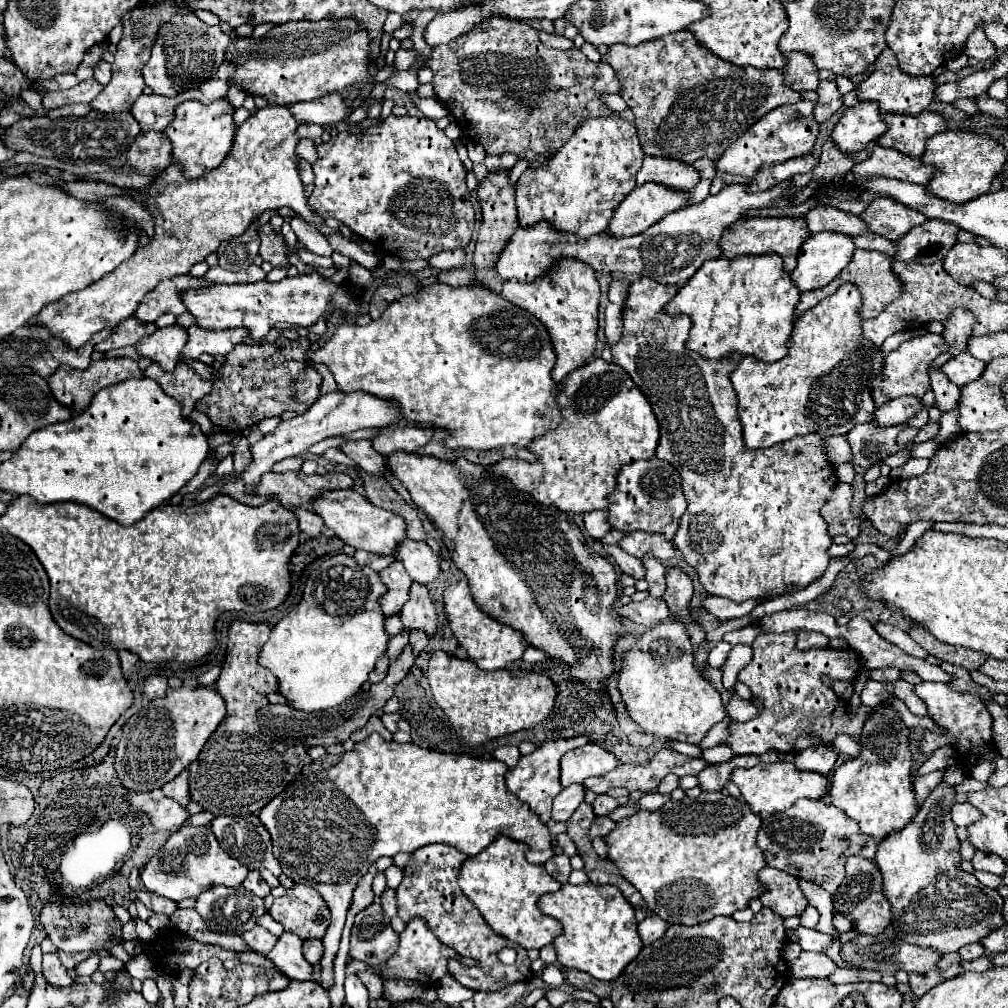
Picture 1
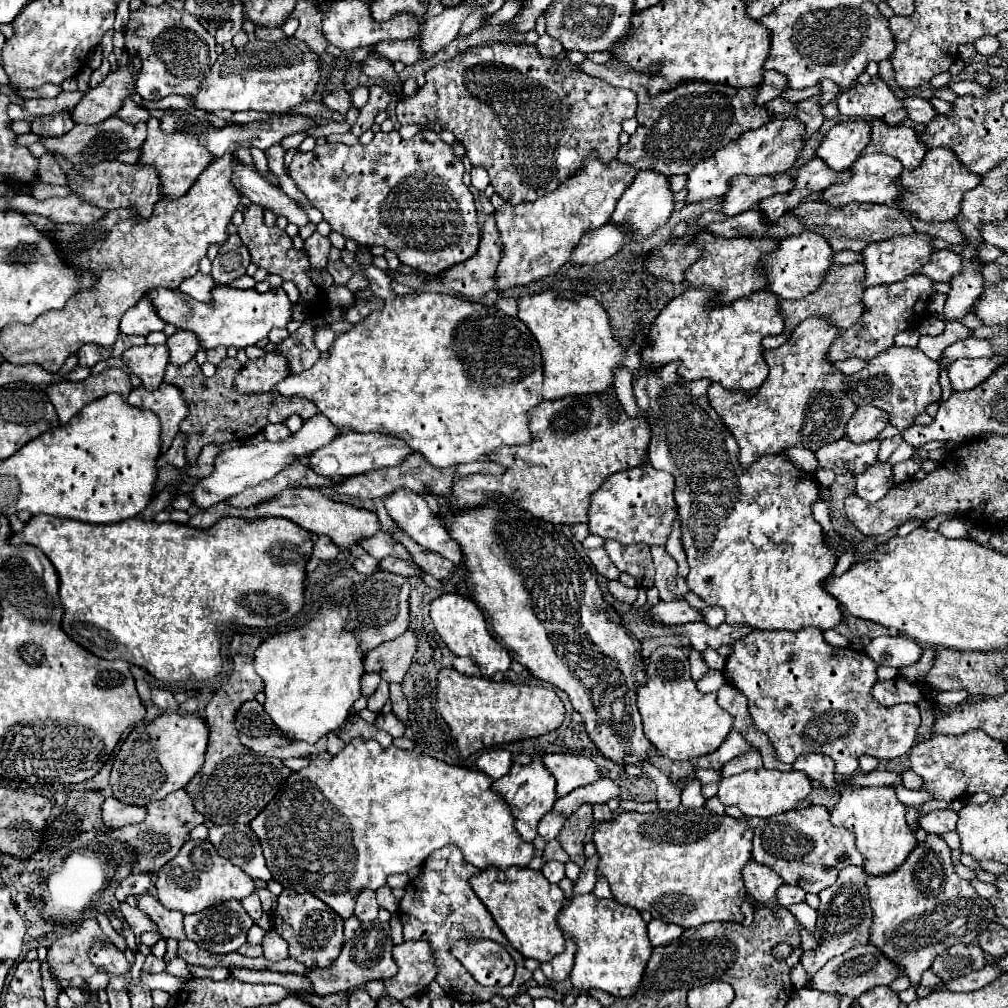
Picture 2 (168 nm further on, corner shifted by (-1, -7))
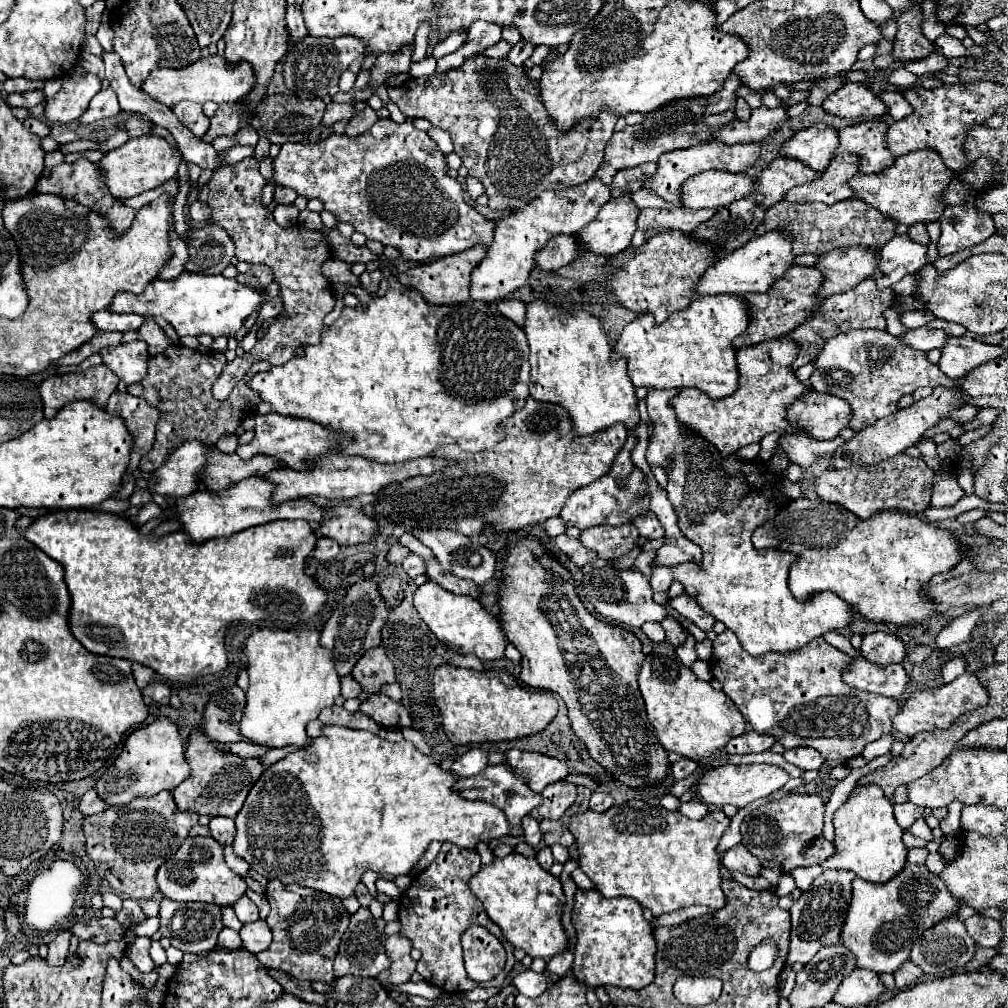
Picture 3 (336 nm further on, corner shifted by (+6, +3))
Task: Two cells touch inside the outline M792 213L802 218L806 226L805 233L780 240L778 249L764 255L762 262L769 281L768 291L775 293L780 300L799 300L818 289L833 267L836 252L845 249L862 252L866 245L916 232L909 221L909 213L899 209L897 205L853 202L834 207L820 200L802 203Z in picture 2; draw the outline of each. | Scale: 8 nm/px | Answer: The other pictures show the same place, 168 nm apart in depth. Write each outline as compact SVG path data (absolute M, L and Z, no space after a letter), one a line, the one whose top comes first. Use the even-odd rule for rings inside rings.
M818 202L802 203L792 210L794 216L802 218L806 230L818 233L830 243L835 252L845 249L853 252L862 252L866 245L886 241L891 237L912 235L916 232L909 221L909 213L899 209L897 205L870 204L853 202L848 205L834 207Z
M809 230L796 237L780 240L778 249L763 257L762 263L769 281L768 291L775 293L780 300L799 300L809 296L822 285L825 275L833 267L835 254L825 237Z

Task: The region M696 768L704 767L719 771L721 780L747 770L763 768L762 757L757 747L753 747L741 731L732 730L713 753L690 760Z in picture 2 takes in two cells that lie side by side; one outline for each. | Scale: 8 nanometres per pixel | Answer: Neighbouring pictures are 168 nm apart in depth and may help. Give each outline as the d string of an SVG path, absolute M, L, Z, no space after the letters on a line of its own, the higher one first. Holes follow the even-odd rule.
M732 730L728 733L728 737L721 742L718 749L714 749L713 753L701 756L690 760L696 768L704 767L708 769L715 769L719 771L723 768L723 765L727 764L728 761L733 760L734 757L740 756L742 753L747 751L759 751L757 747L753 747L741 731Z
M752 750L747 751L747 753L742 753L740 756L728 761L728 763L723 765L723 768L719 770L719 775L721 776L721 780L723 780L731 777L731 775L761 768L763 768L763 763L760 752Z

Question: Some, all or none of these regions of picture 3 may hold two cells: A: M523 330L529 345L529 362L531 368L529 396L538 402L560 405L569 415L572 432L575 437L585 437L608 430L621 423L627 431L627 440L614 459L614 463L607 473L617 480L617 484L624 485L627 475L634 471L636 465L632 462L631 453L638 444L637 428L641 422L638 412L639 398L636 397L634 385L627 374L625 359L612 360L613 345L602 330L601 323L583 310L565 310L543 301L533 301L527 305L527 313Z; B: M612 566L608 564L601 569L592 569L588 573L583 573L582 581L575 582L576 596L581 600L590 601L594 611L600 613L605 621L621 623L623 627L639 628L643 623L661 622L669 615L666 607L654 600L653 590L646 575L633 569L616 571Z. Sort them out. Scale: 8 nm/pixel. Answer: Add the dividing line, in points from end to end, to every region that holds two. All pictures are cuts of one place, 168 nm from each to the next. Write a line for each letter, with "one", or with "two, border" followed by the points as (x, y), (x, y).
A: one
B: one

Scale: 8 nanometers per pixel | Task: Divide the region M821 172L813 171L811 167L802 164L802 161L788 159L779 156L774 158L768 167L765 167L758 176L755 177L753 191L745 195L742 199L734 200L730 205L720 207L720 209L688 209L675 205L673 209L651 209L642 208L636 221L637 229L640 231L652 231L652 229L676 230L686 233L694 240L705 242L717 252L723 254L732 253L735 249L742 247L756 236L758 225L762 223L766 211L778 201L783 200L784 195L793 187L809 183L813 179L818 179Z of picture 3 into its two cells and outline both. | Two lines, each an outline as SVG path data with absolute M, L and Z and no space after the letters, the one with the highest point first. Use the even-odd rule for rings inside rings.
M779 156L774 158L768 167L765 167L758 176L755 177L753 191L745 195L742 199L734 200L730 205L720 207L708 221L700 223L697 230L691 231L687 236L693 237L694 240L705 242L717 252L723 254L732 253L735 249L742 247L745 243L750 242L756 236L758 225L762 223L766 211L778 201L783 200L784 195L793 187L809 183L813 179L818 179L821 172L813 171L811 167L802 164L802 161L788 159L788 157Z
M675 205L673 209L642 208L636 221L640 231L652 231L652 229L676 230L681 233L690 233L697 230L700 223L704 223L717 212L717 209L688 209Z

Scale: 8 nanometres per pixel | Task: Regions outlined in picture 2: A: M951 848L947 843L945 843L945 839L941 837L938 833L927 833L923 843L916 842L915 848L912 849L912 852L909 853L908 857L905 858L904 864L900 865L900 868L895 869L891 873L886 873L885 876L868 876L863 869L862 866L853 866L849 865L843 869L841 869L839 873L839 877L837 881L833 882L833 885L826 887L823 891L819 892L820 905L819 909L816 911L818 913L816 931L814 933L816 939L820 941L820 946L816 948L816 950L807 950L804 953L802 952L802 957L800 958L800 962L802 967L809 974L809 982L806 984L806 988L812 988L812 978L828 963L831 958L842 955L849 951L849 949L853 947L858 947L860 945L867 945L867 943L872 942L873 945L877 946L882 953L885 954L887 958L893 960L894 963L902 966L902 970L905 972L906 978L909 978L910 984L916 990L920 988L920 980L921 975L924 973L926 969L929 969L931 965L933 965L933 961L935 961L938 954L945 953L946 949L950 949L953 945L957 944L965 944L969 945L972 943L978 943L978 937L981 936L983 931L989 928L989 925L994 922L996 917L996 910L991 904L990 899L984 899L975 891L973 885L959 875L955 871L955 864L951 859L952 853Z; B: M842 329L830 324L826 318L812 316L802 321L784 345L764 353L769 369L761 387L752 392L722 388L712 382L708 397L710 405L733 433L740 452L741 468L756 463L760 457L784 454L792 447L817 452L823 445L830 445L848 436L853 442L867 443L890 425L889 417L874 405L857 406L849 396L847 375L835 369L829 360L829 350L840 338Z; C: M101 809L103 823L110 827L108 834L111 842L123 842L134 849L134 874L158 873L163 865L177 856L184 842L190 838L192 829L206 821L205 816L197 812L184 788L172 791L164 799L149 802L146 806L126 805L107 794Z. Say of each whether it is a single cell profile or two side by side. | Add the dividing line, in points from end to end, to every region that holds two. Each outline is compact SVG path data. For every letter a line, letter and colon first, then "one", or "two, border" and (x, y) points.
A: two, border (867, 875), (864, 882), (872, 910), (870, 941)
B: two, border (858, 406), (845, 423), (844, 432), (846, 435)
C: two, border (146, 806), (145, 817), (141, 822), (110, 828)

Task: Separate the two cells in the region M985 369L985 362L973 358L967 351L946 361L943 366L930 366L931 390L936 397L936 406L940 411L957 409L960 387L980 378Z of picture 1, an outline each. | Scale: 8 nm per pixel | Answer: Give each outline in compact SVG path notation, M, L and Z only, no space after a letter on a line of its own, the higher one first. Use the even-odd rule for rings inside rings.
M967 351L961 352L941 366L941 371L943 371L945 377L949 379L949 382L956 384L956 387L976 381L977 378L980 378L984 369L985 362L973 358Z
M930 366L930 371L927 372L930 377L931 390L934 391L936 397L936 406L940 411L950 411L957 409L957 401L960 397L960 387L956 387L956 384L949 382L949 379L945 377L940 366Z

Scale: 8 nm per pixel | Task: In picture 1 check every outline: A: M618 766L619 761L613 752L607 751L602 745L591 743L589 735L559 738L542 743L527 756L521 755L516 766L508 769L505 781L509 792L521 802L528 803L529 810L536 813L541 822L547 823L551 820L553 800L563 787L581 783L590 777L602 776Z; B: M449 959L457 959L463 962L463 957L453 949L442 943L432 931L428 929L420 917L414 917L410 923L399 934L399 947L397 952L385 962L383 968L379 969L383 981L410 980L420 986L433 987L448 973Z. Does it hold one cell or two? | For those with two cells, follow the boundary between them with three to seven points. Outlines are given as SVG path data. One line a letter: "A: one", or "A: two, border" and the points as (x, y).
A: two, border (590, 743), (588, 742), (568, 750), (559, 759), (559, 782), (563, 786)
B: one

